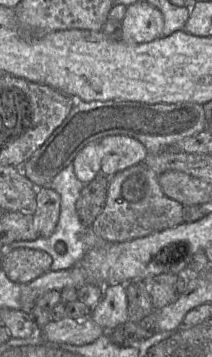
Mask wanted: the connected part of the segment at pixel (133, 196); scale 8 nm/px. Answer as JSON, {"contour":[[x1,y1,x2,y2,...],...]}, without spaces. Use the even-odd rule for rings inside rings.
{"contour":[[143,162,109,177,105,206,91,229,106,242,125,242,178,226,183,221,183,211,184,205,165,195,159,185,159,175]]}

